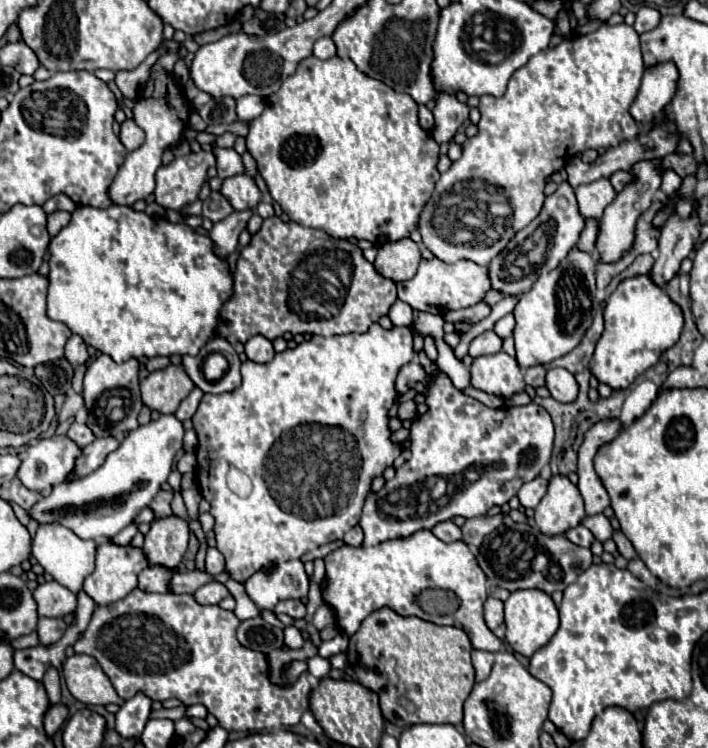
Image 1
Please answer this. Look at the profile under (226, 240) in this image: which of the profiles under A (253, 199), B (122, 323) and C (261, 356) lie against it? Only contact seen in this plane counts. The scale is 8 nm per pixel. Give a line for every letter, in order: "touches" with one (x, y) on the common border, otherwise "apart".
A: touches (244, 209)
B: touches (214, 248)
C: apart

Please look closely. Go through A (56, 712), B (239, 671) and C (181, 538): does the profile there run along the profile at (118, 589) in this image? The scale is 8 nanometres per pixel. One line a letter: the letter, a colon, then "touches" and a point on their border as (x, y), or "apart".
A: apart
B: touches (117, 600)
C: touches (146, 556)

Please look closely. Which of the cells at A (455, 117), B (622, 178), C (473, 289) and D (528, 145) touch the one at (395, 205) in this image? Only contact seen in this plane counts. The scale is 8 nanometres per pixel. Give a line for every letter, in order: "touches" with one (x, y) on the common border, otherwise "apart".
A: touches (434, 139)
B: apart
C: apart
D: touches (427, 201)

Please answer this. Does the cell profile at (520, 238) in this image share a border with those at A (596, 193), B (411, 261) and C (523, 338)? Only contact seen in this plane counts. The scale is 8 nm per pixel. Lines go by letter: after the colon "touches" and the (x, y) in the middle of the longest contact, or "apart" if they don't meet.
A: touches (578, 204)
B: apart
C: touches (549, 271)

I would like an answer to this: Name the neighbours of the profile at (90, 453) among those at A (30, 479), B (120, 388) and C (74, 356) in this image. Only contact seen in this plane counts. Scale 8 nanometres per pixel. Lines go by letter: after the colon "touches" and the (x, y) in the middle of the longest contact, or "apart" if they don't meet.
A: touches (75, 461)
B: touches (109, 435)
C: apart

